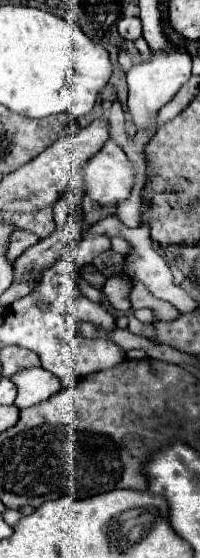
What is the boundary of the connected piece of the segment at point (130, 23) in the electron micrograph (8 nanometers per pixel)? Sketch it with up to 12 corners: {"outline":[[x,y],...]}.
{"outline":[[136,16],[121,18],[117,29],[124,40],[138,40],[142,24]]}

